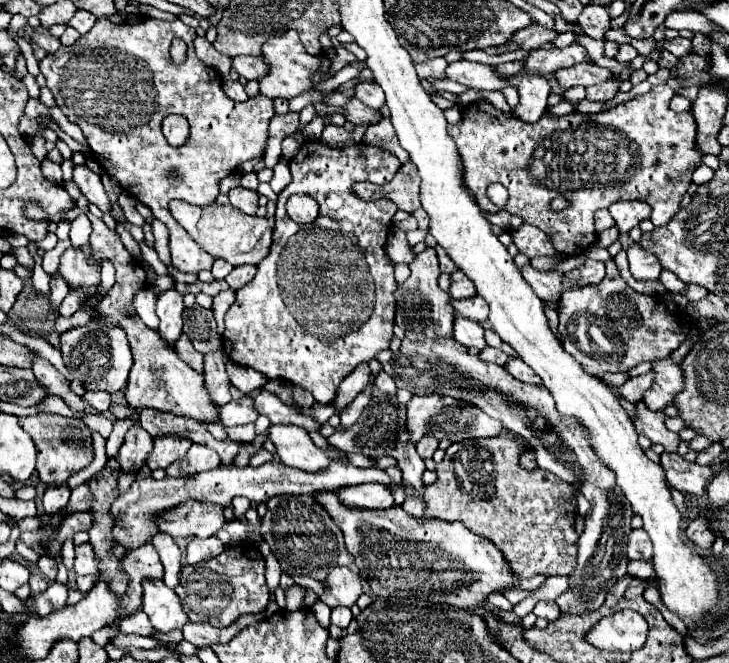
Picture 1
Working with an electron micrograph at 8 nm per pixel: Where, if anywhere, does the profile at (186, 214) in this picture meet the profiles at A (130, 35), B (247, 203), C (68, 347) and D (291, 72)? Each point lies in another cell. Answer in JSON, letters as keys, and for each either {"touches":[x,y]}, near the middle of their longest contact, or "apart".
{"A":{"touches":[183,226]},"B":{"touches":[241,210]},"C":"apart","D":"apart"}

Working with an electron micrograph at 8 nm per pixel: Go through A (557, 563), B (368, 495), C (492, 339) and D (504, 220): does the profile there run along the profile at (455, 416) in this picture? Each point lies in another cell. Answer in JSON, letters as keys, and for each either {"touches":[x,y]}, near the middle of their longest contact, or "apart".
{"A":{"touches":[478,437]},"B":"apart","C":"apart","D":"apart"}

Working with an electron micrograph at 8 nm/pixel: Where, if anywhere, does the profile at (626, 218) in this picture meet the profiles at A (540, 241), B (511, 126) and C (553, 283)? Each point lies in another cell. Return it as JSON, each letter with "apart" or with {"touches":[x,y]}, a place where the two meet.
{"A":"apart","B":{"touches":[633,199]},"C":"apart"}

